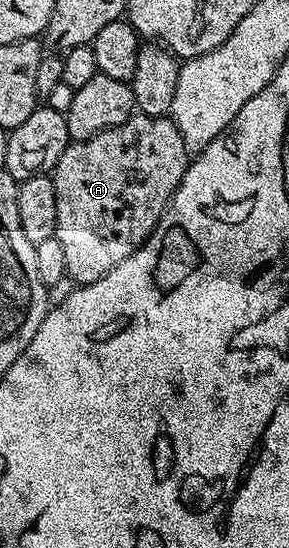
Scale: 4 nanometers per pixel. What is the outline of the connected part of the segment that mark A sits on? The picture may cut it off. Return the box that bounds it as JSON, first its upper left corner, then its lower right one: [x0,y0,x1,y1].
[50,112,190,286]

